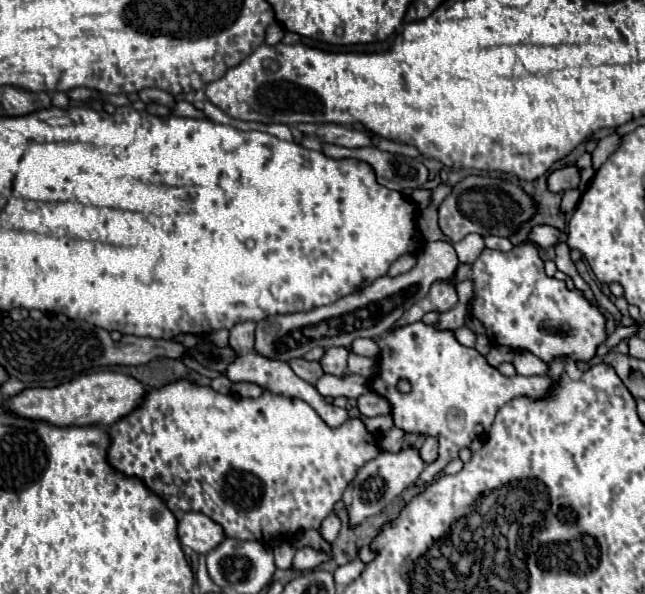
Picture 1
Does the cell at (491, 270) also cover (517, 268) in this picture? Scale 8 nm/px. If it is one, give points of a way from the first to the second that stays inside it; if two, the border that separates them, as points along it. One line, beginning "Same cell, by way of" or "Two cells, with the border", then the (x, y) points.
Same cell, by way of (504, 269)

